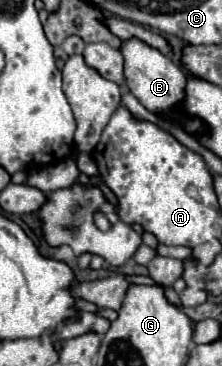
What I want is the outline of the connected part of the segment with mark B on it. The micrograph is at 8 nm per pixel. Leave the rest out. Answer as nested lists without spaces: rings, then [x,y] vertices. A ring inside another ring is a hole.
[[[130,37],[130,39],[122,41],[120,53],[124,57],[126,85],[138,97],[138,101],[152,113],[158,113],[158,115],[164,113],[168,117],[174,117],[176,105],[180,105],[182,99],[184,99],[186,77],[184,77],[182,69],[176,63],[172,63],[164,53],[146,45],[144,41],[140,41],[136,37]]]

